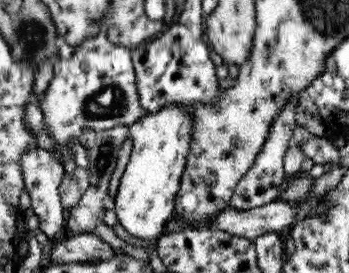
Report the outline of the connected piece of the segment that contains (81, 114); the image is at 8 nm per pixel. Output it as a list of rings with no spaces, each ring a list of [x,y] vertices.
[[[105,34],[75,46],[68,60],[58,58],[53,61],[53,78],[47,90],[38,96],[38,106],[48,135],[55,140],[53,151],[66,170],[74,168],[75,164],[71,160],[73,155],[65,146],[79,138],[85,128],[97,132],[119,125],[132,125],[141,116],[149,114],[139,104],[131,51],[109,42]]]

